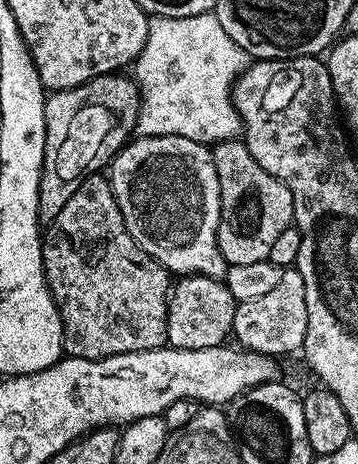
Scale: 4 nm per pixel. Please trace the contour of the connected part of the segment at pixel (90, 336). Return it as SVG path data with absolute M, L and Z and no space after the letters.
M104 174L86 175L79 189L71 193L67 205L63 205L63 209L59 209L57 216L44 228L41 265L45 268L45 280L59 309L66 356L74 359L105 359L108 355L153 351L156 347L166 346L165 312L171 290L170 272L146 251L139 249L131 233L127 233L113 187Z

